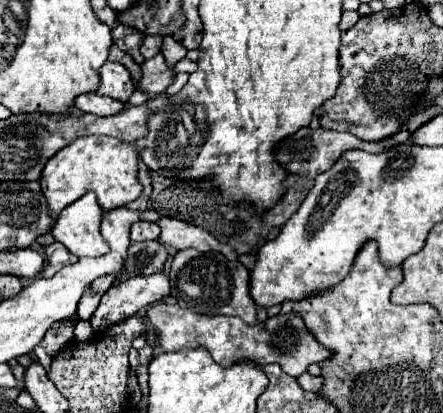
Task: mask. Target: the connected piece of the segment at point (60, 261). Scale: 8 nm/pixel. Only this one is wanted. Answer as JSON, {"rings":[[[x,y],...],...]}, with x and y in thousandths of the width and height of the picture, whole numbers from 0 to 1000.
{"rings":[[[122,586],[117,596],[104,600],[104,649],[99,649],[95,668],[99,673],[113,673],[135,649],[144,649],[149,639],[163,639],[163,634],[172,634],[172,625],[158,620],[158,610],[144,596],[131,596],[131,586]]]}

